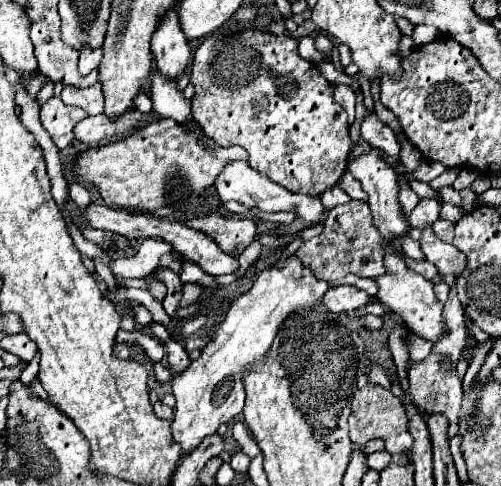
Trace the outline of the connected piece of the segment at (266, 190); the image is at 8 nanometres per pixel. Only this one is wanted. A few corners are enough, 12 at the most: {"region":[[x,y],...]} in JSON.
{"region":[[232,161],[216,179],[224,203],[260,211],[296,211],[318,223],[320,197],[290,193],[246,161]]}

